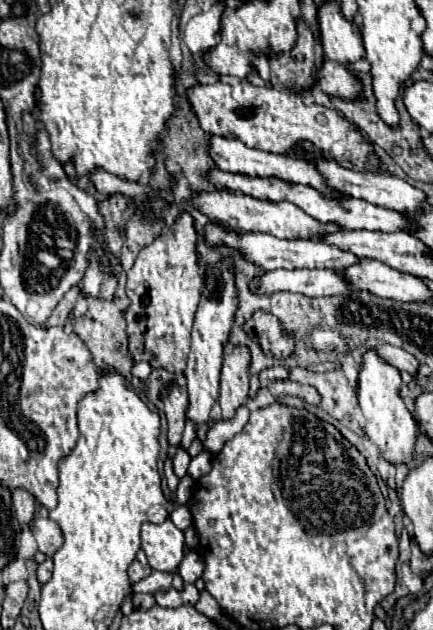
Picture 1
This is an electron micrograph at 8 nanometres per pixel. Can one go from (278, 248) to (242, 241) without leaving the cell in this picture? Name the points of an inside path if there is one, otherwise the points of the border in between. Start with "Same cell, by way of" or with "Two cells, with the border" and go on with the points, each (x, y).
Same cell, by way of (260, 245)

